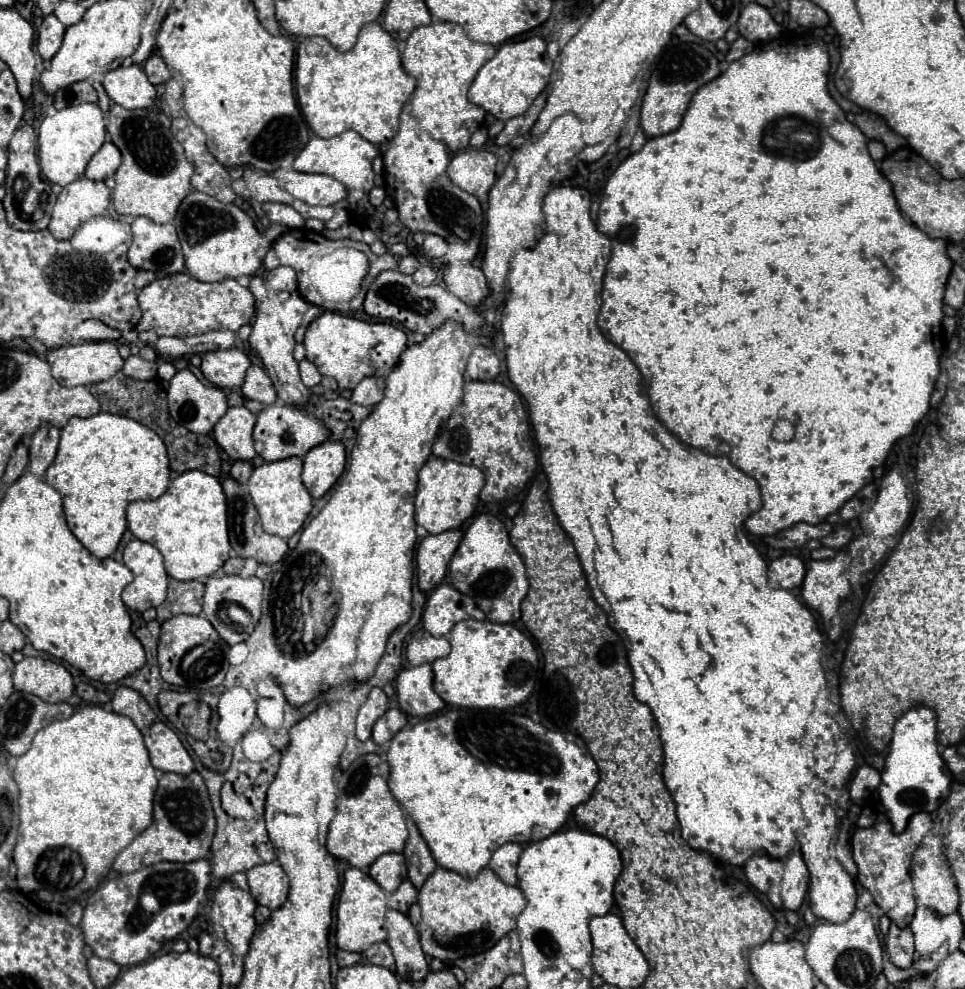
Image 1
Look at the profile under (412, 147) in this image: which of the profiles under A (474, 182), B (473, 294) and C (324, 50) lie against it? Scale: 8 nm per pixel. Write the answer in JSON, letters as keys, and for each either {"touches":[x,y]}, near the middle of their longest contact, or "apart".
{"A":{"touches":[456,184]},"B":{"touches":[458,261]},"C":{"touches":[398,125]}}

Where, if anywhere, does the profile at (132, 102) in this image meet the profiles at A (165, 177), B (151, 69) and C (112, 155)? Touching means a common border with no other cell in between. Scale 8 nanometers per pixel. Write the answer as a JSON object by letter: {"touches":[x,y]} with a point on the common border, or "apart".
{"A":{"touches":[132,109]},"B":{"touches":[147,77]},"C":"apart"}

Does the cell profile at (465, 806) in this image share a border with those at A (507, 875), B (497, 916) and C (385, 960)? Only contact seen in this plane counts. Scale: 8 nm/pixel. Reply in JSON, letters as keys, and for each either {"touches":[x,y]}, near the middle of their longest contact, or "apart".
{"A":{"touches":[501,845]},"B":{"touches":[460,874]},"C":"apart"}

